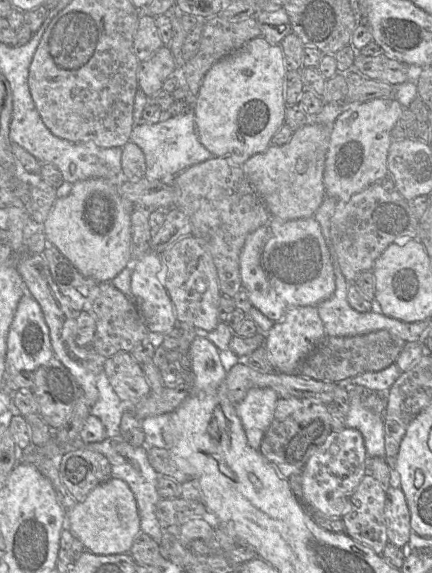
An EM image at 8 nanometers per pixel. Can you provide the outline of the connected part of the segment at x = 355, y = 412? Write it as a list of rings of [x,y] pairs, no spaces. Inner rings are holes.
[[[352,386],[348,390],[350,408],[346,415],[345,425],[346,428],[356,429],[361,433],[369,458],[380,457],[384,459],[383,415],[363,405],[362,392],[367,390],[369,389],[363,386]]]

